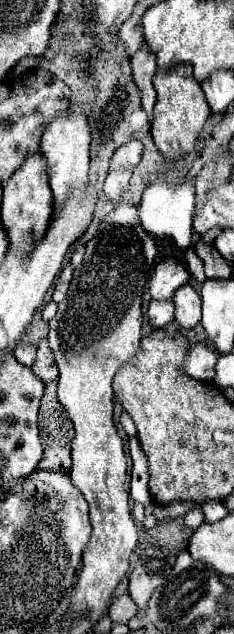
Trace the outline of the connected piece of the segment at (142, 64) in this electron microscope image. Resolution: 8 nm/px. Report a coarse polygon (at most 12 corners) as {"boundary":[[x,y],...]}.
{"boundary":[[141,44],[131,58],[133,78],[143,94],[143,110],[153,114],[157,58]]}

